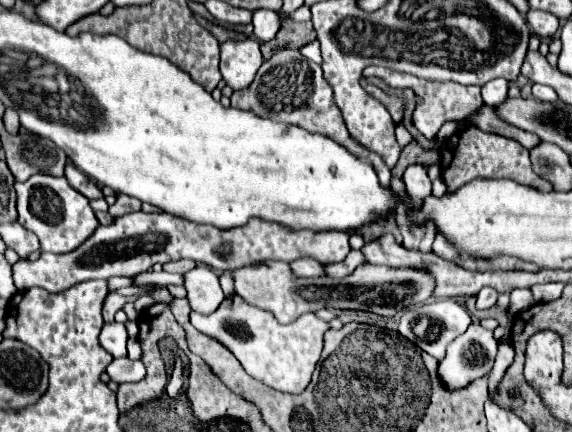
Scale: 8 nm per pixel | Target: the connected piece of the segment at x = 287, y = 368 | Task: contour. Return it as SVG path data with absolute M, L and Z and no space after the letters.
M228 296L212 314L190 312L190 322L196 330L216 338L240 360L244 370L266 386L300 394L312 378L312 372L320 360L322 352L322 336L328 330L328 322L316 318L314 314L302 314L298 320L290 324L280 324L270 312L260 308L252 308L252 304L244 304L240 296Z

